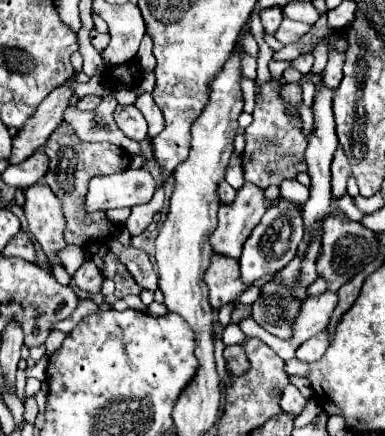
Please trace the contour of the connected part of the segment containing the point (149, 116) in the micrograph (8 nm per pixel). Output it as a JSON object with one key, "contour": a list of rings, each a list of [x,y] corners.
{"contour":[[[149,92],[141,94],[141,96],[137,98],[135,106],[141,110],[141,114],[145,116],[145,120],[147,120],[147,124],[149,124],[149,136],[151,136],[151,138],[157,136],[157,134],[163,130],[165,122],[163,122],[163,114],[161,114],[159,106],[155,104],[153,96],[151,96]]]}

